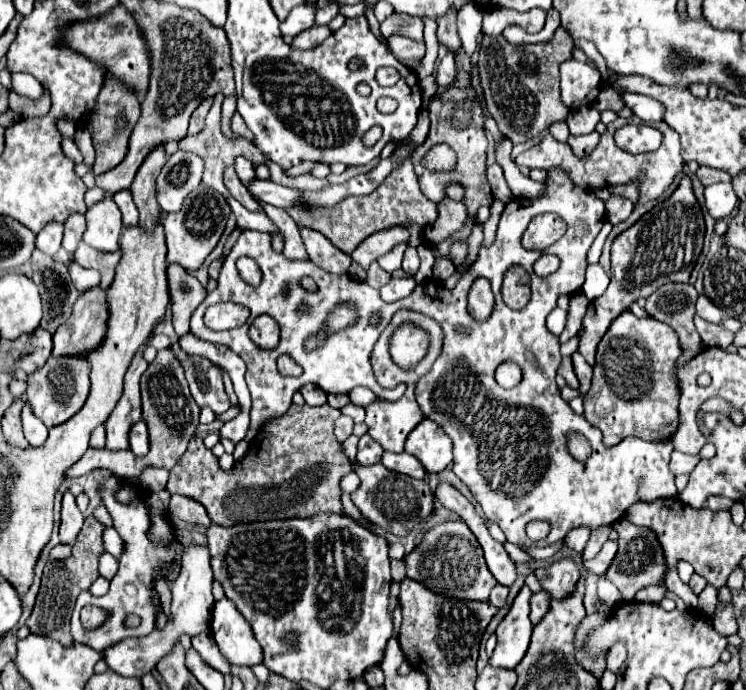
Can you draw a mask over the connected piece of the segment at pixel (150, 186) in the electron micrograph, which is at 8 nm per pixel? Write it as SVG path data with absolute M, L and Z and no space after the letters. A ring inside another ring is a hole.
M164 144L152 148L148 158L138 168L136 178L130 186L132 198L134 198L138 212L140 212L140 224L144 224L144 228L152 228L152 224L162 216L154 192L156 192L156 178L158 178L162 166L166 164L166 160L168 158L166 158Z

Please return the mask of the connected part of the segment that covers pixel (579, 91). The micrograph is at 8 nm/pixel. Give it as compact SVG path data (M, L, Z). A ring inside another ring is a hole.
M566 60L560 64L560 90L564 104L574 110L580 106L594 104L600 92L600 72L590 62Z

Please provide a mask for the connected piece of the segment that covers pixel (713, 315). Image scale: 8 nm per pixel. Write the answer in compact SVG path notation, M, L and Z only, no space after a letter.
M704 294L698 296L696 314L698 314L700 318L708 320L708 322L714 322L714 324L718 324L718 322L724 318L724 314L722 314L722 312L712 304L712 300L708 300L708 296L704 296Z

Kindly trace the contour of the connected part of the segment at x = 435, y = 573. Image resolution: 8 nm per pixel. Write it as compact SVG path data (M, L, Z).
M448 520L432 526L422 542L404 556L404 564L406 576L424 584L430 592L462 600L488 600L490 590L498 584L484 562L478 540L462 520Z

